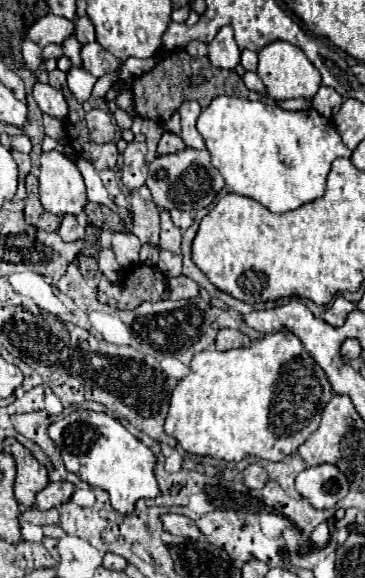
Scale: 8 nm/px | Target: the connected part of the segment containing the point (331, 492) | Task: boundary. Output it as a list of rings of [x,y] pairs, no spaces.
[[[332,464],[310,466],[296,476],[296,490],[316,510],[332,508],[348,494],[346,476]]]

